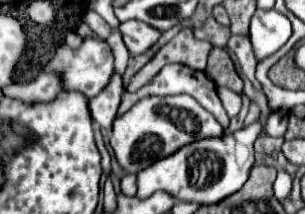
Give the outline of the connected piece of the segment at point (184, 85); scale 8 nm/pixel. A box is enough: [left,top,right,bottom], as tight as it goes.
[117,64,229,128]

